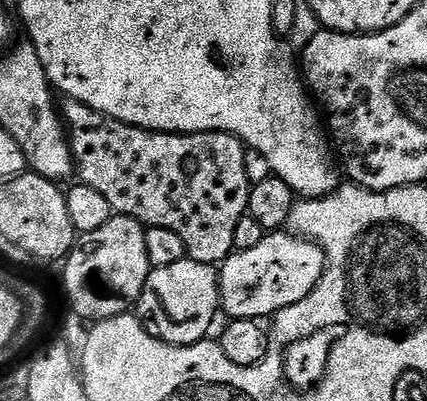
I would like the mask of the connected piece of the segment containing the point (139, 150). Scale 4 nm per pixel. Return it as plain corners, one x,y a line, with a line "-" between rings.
66,99
64,103
59,115
69,137
69,149
73,151
76,179
91,186
91,190
99,190
111,202
116,215
129,216
146,228
175,230
183,238
188,259
195,262
217,266
235,251
235,230
239,218
249,211
251,187
245,165
247,148
238,136
229,132
150,132
148,128
136,128
99,114
78,100

